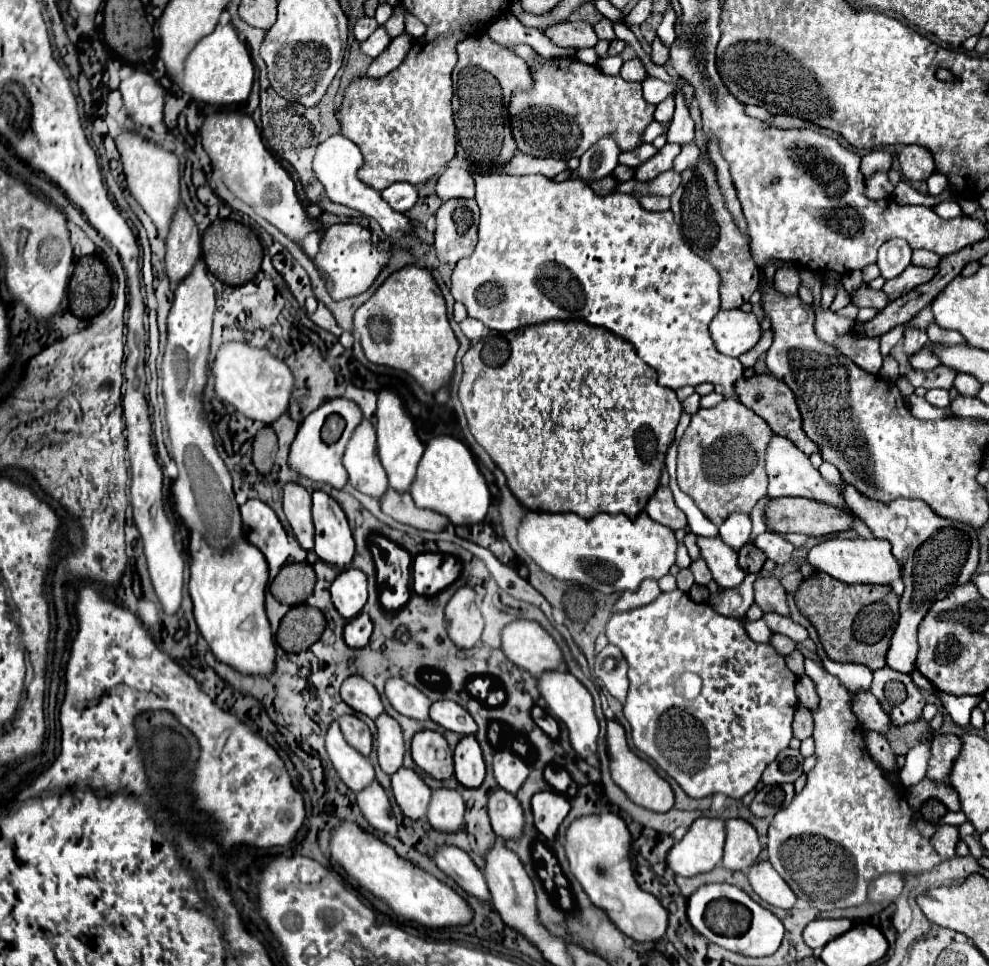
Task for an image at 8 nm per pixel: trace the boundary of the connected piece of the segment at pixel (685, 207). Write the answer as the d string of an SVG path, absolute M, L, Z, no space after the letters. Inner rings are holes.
M705 151L695 167L685 169L681 173L681 185L671 195L671 211L675 221L685 235L687 245L693 253L709 261L721 275L721 309L737 309L749 301L749 297L757 291L759 285L759 267L751 261L749 255L749 239L739 231L733 221L733 215L725 207L725 199L721 195L717 183L717 171L713 161Z

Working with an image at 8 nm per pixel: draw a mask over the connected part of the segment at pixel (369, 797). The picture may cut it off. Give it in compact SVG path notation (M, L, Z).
M375 783L375 785L371 785L371 789L365 789L363 793L359 793L357 805L373 829L389 833L389 835L397 835L397 821L391 813L389 797L379 783Z

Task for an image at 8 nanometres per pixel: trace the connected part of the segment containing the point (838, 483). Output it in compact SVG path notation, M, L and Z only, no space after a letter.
M821 463L821 467L819 467L819 473L827 479L827 481L831 481L837 489L843 489L843 477L841 477L841 473L835 469L835 465L831 465L831 463Z

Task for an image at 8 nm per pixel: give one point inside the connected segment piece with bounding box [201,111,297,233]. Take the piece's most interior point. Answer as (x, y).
(231, 140)

